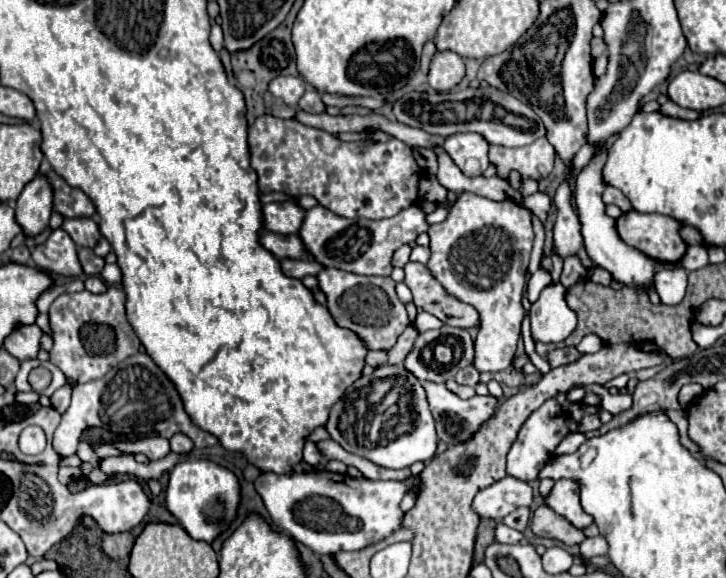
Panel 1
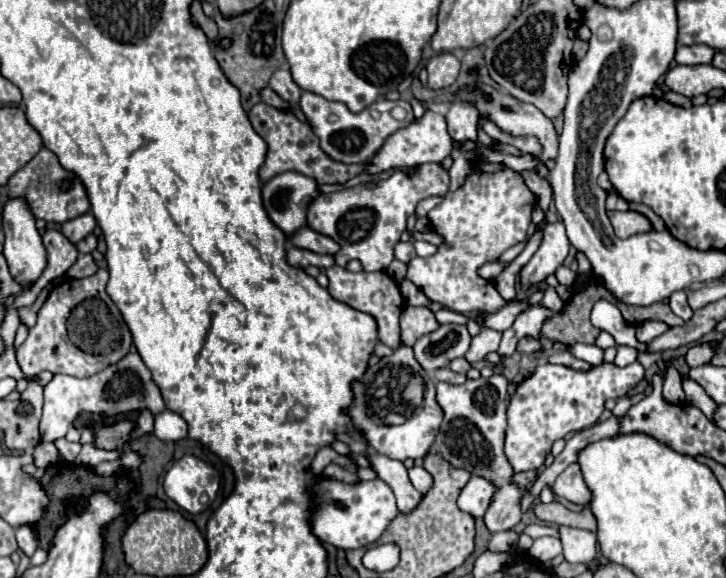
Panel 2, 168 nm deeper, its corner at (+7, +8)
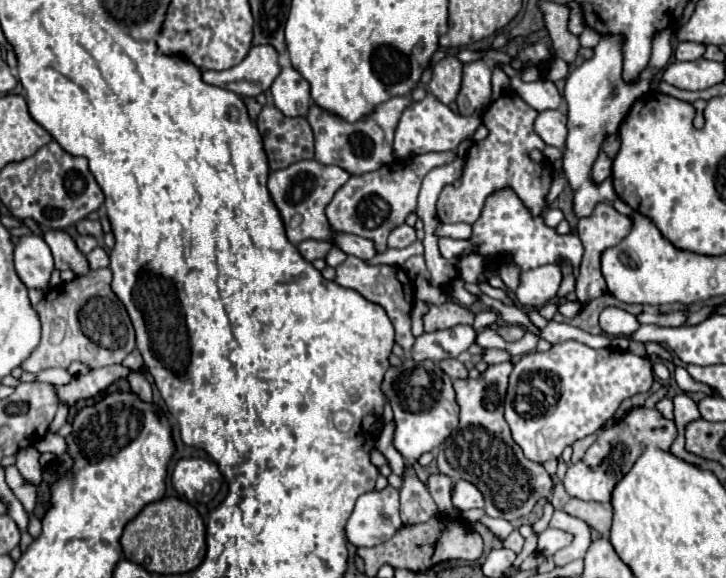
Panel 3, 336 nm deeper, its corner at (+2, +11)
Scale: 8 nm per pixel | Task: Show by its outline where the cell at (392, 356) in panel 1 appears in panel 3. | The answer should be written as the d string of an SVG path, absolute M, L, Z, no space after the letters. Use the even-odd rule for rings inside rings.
M446 301L440 307L438 305L428 305L428 311L422 315L426 333L438 331L438 329L450 329L450 327L460 325L460 323L472 325L472 319L474 319L474 313L468 311L466 307L460 307L454 301Z

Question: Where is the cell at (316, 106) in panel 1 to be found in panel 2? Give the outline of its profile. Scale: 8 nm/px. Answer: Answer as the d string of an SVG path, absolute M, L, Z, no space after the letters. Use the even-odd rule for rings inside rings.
M303 92L299 100L299 108L305 114L313 134L319 138L321 150L341 164L365 164L369 158L383 146L383 142L399 128L405 128L413 120L413 108L407 100L377 100L375 104L367 106L363 112L353 114L345 104L325 100L313 92ZM401 106L401 118L395 118L395 108Z

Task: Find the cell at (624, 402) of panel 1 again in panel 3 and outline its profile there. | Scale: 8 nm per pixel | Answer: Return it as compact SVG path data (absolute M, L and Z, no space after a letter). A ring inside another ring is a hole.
M634 407L612 429L602 431L578 463L568 467L566 477L564 477L564 487L570 497L582 499L582 501L610 501L610 493L612 493L614 485L634 465L634 461L638 459L638 455L642 451L642 445L654 443L654 445L662 445L662 449L668 451L670 445L674 443L674 439L676 439L674 421L666 421L664 417L658 417L658 413L654 413L654 409Z

